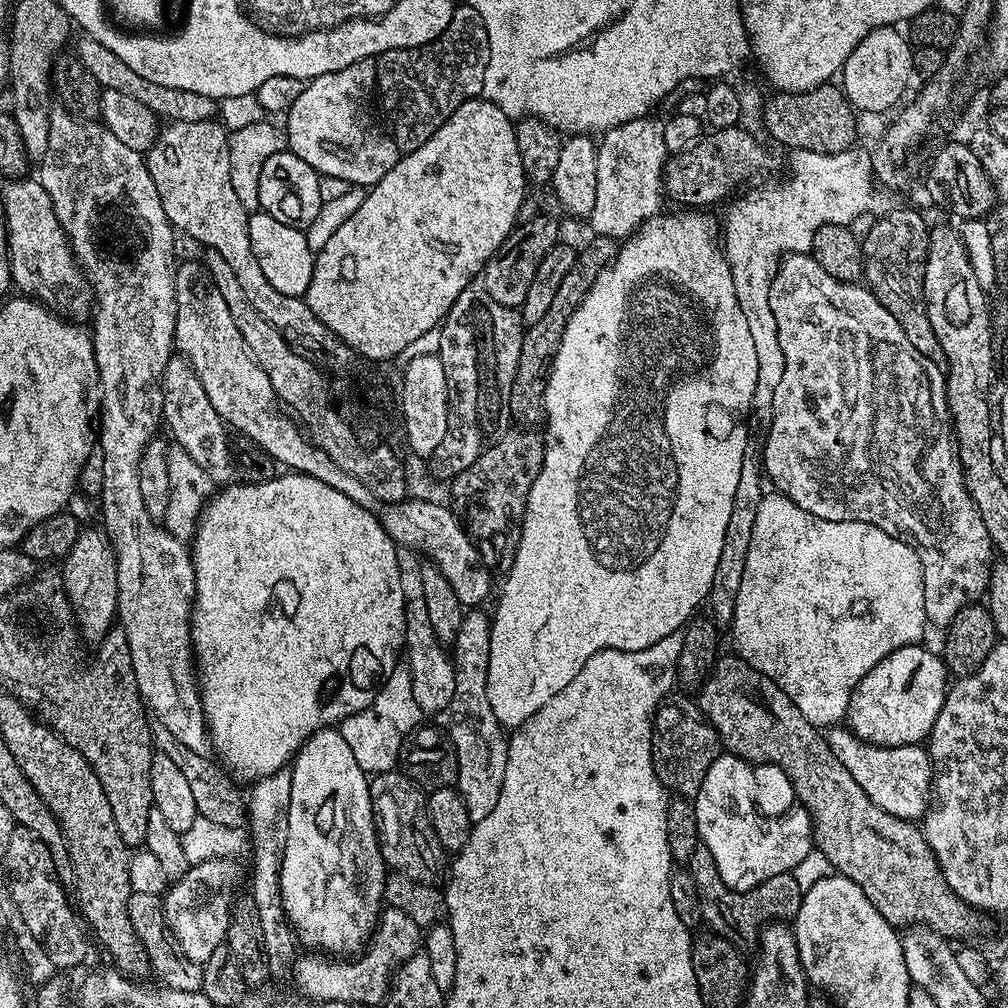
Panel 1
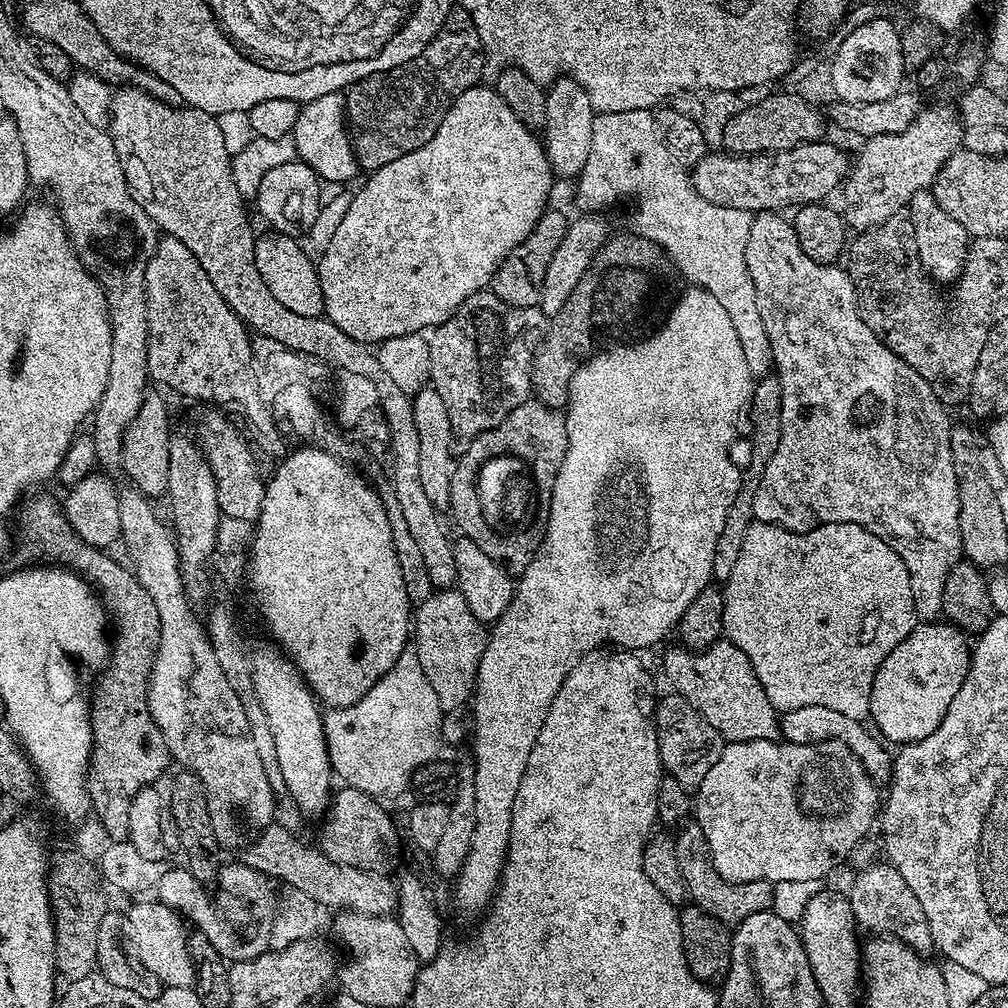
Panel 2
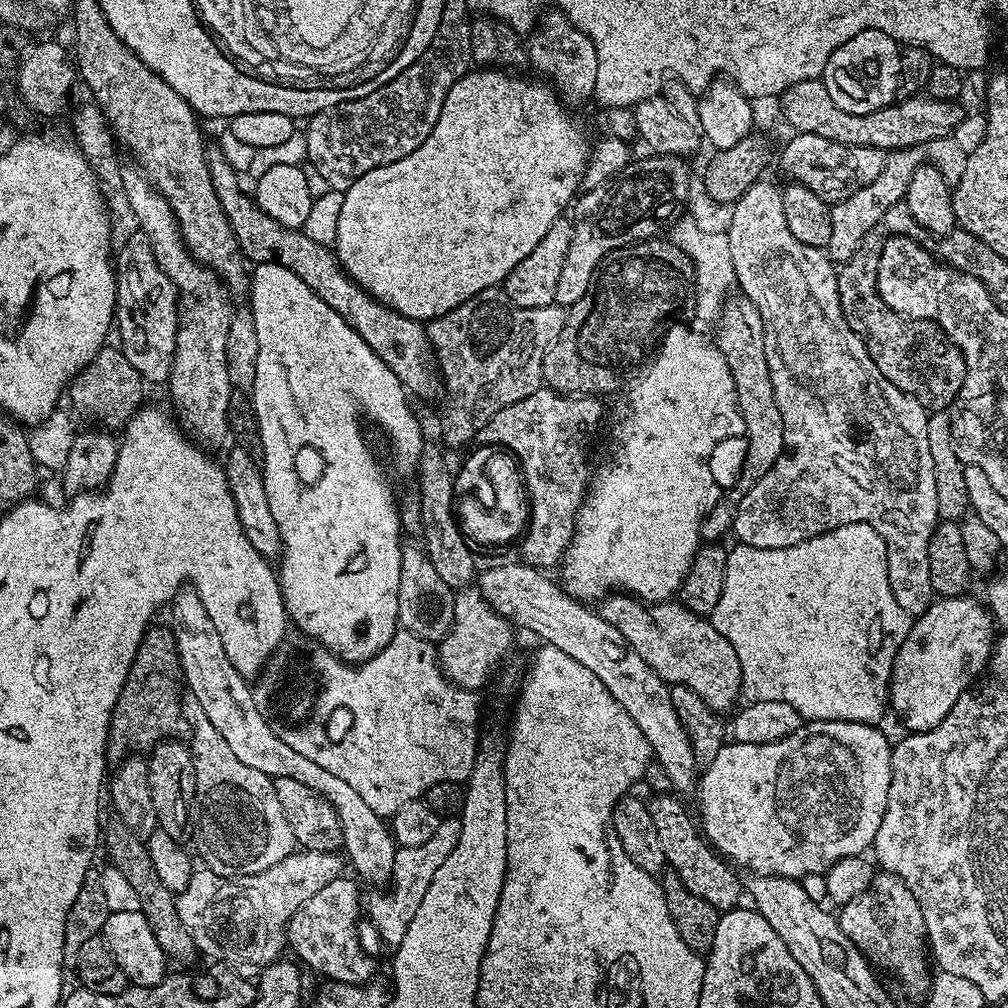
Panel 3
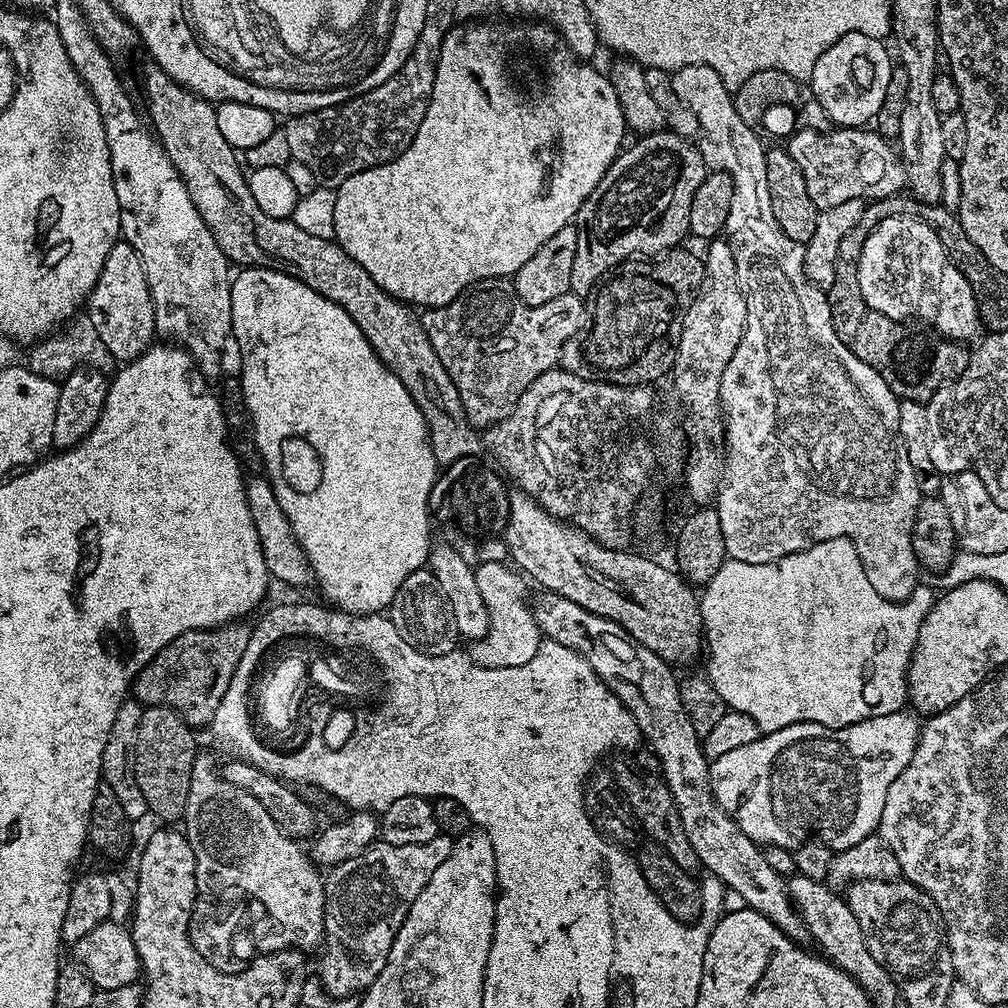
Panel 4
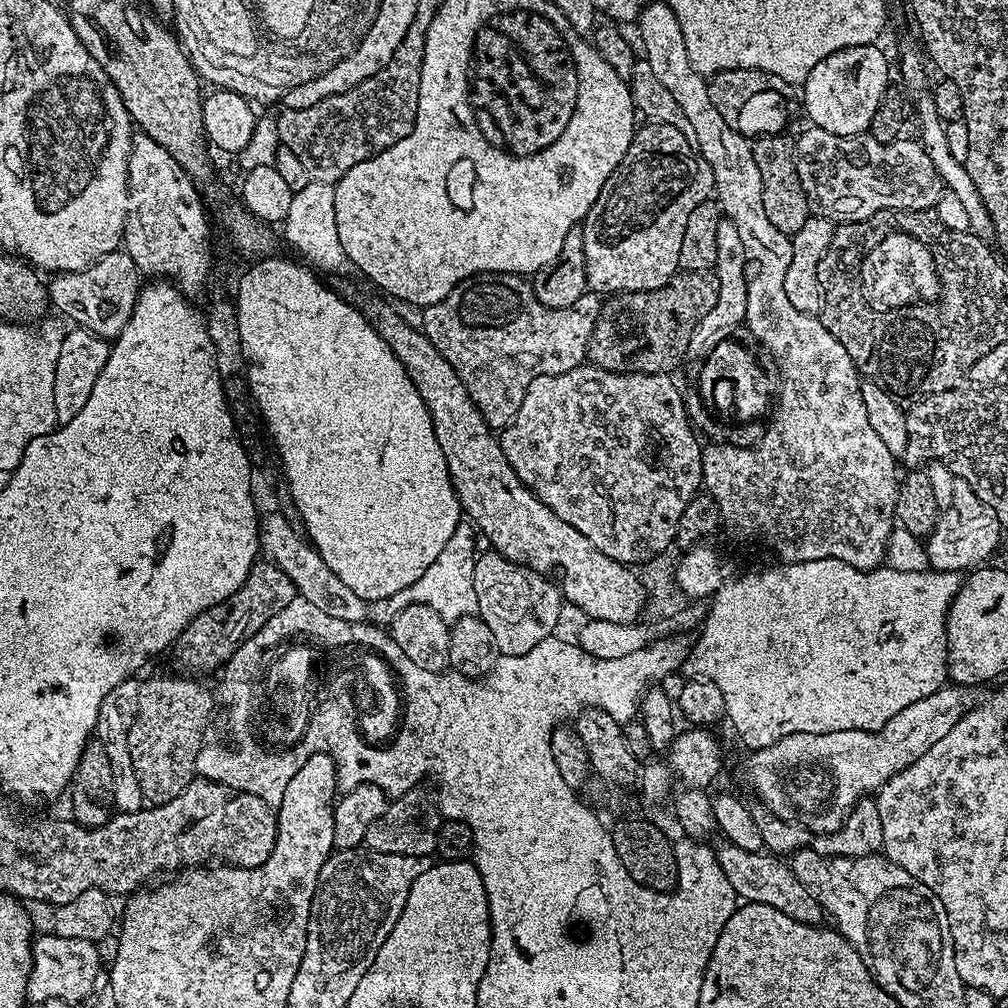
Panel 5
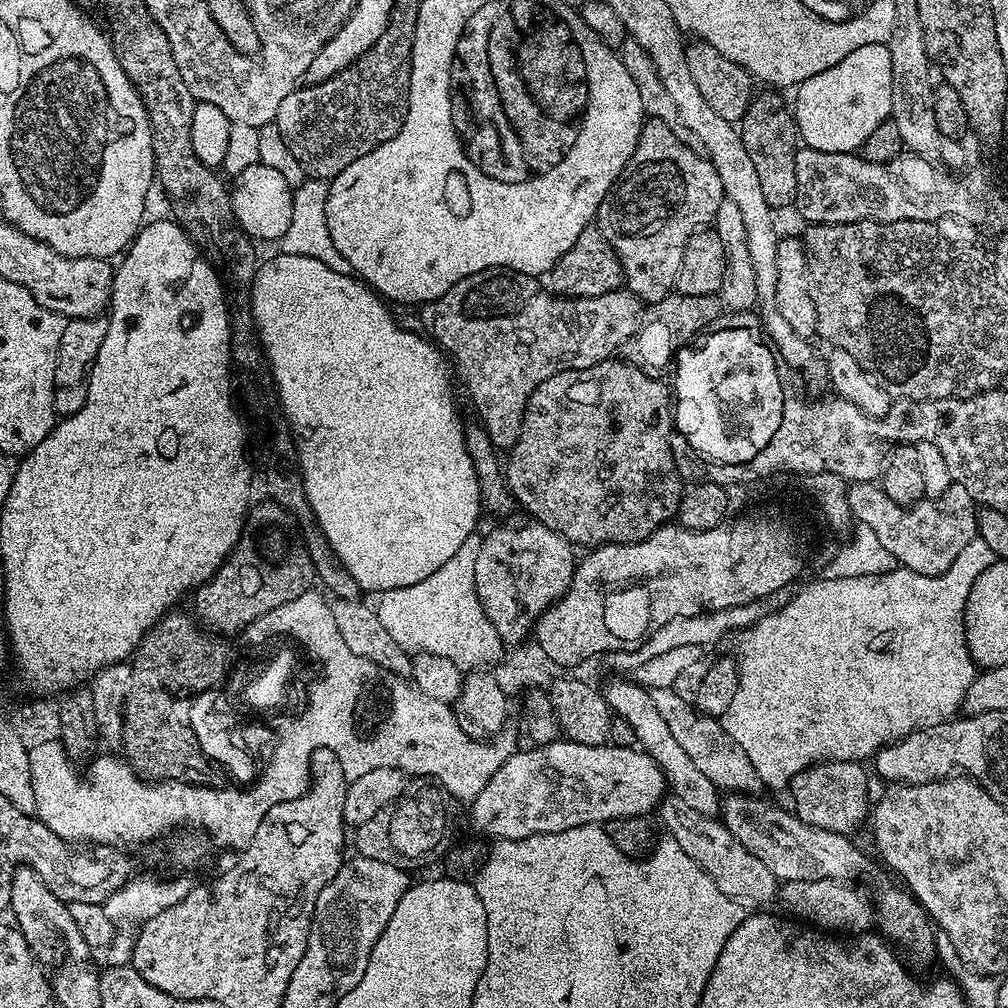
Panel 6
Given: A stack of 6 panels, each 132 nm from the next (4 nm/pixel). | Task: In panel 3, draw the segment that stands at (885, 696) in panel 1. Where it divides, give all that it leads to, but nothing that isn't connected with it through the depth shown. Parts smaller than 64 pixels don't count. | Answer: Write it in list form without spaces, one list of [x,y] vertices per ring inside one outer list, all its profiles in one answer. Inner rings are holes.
[[[965,594],[933,599],[928,609],[913,619],[910,634],[906,634],[894,658],[888,698],[891,711],[894,710],[900,715],[900,720],[908,727],[909,733],[925,732],[938,726],[938,722],[942,722],[942,718],[950,714],[954,702],[958,702],[963,692],[987,669],[988,660],[992,657],[994,621],[989,609],[981,601],[980,605],[970,597],[971,595]]]

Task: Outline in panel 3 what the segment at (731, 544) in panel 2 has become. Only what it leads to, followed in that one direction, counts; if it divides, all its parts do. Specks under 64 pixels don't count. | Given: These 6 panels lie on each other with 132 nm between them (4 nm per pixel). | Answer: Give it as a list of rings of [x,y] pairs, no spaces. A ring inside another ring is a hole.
[[[733,295],[724,302],[717,323],[719,324],[714,342],[726,358],[727,365],[730,366],[731,374],[734,376],[736,396],[740,400],[740,413],[746,429],[748,446],[738,474],[736,488],[730,492],[725,491],[720,501],[712,507],[700,523],[700,539],[704,542],[723,541],[725,539],[723,536],[732,532],[732,523],[744,493],[749,492],[754,482],[762,478],[762,474],[770,471],[776,459],[784,451],[784,427],[782,416],[778,414],[776,390],[768,373],[765,326],[758,308],[747,296]]]

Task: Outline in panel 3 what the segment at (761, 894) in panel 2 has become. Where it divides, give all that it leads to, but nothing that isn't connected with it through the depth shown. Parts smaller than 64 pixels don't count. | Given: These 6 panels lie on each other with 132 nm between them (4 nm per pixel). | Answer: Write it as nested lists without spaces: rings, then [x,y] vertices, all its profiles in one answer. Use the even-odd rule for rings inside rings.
[[[656,794],[651,798],[647,806],[650,818],[654,818],[654,830],[658,833],[665,865],[682,878],[682,886],[686,886],[690,894],[698,894],[698,898],[710,902],[710,906],[721,910],[737,907],[741,903],[740,892],[742,896],[742,880],[736,877],[737,869],[704,839],[693,813],[691,816],[680,801],[683,799],[676,794]]]

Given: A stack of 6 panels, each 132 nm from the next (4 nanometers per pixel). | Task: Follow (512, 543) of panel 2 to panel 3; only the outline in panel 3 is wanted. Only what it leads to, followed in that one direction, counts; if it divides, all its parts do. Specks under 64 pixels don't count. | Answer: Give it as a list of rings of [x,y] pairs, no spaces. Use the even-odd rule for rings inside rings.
[[[542,386],[534,394],[514,402],[514,406],[498,410],[498,414],[494,414],[494,418],[490,418],[486,426],[478,430],[475,439],[477,445],[493,445],[507,450],[522,469],[524,487],[530,501],[530,515],[522,536],[524,549],[521,550],[519,559],[531,568],[555,569],[563,561],[564,551],[570,546],[572,535],[576,532],[576,515],[590,487],[588,432],[594,431],[596,423],[604,416],[604,408],[598,401],[596,396],[565,396],[562,392]]]

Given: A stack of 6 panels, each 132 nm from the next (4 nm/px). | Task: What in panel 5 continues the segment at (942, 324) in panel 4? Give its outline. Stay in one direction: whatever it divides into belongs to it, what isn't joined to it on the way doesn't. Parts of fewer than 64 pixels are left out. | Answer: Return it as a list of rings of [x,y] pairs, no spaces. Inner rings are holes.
[[[898,230],[884,237],[864,257],[861,284],[868,303],[881,310],[932,302],[940,295],[940,276],[937,274],[931,248],[923,240]]]

